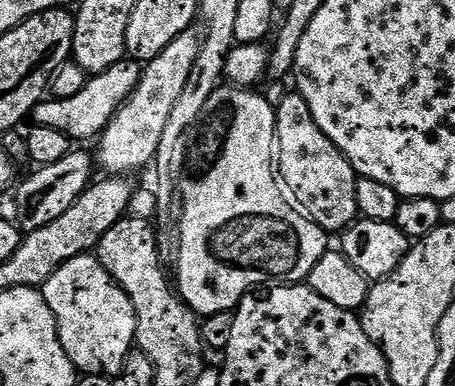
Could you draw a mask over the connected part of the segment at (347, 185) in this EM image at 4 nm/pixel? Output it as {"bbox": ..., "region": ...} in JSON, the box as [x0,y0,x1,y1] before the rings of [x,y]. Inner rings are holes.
{"bbox":[275,91,359,234],"region":[[[290,91],[290,96],[285,96],[281,101],[276,101],[277,109],[277,146],[275,149],[275,168],[279,173],[283,191],[289,197],[294,208],[304,216],[314,220],[327,234],[340,234],[353,225],[358,219],[357,203],[355,202],[355,186],[359,179],[357,171],[347,157],[340,152],[319,130],[319,122],[315,122],[315,114],[311,114],[311,106],[302,98],[300,92]]]}

